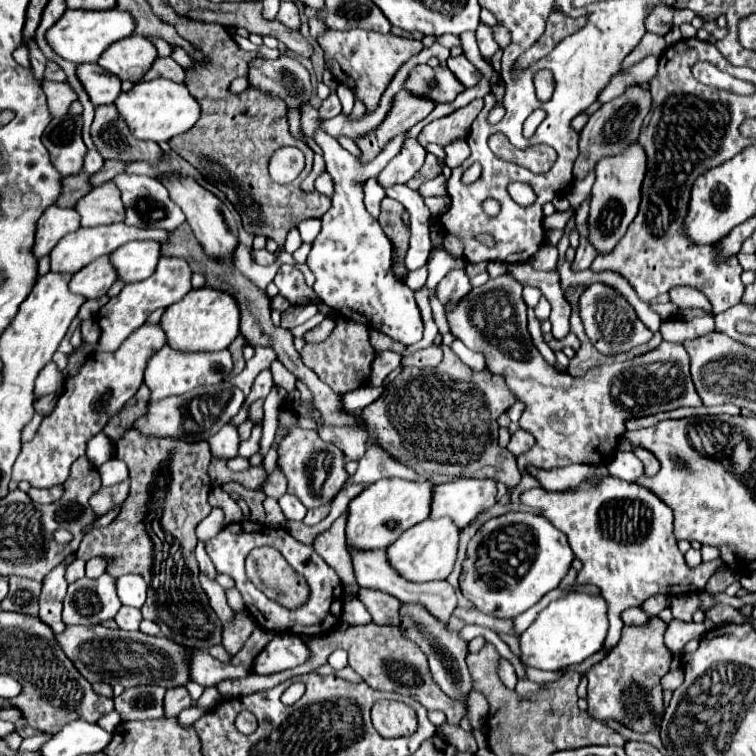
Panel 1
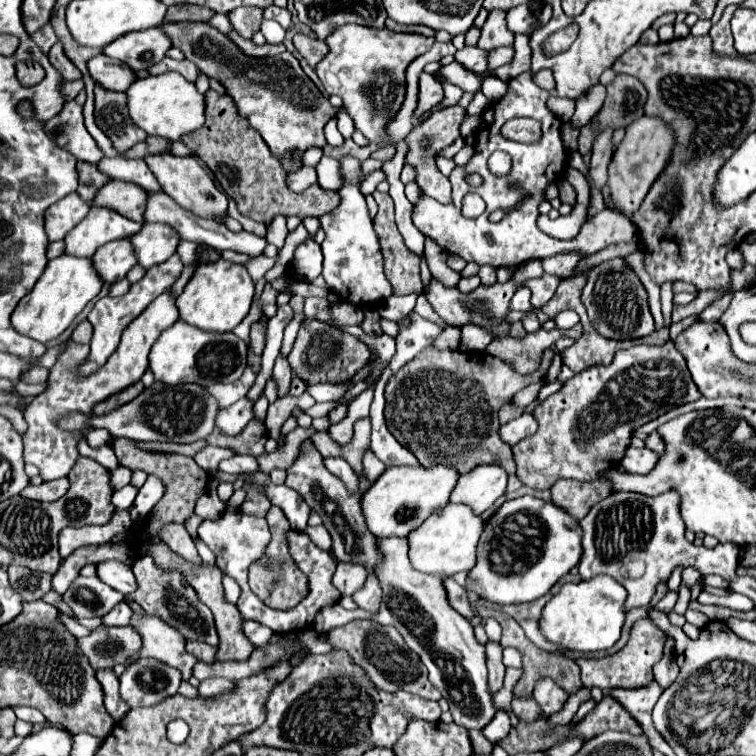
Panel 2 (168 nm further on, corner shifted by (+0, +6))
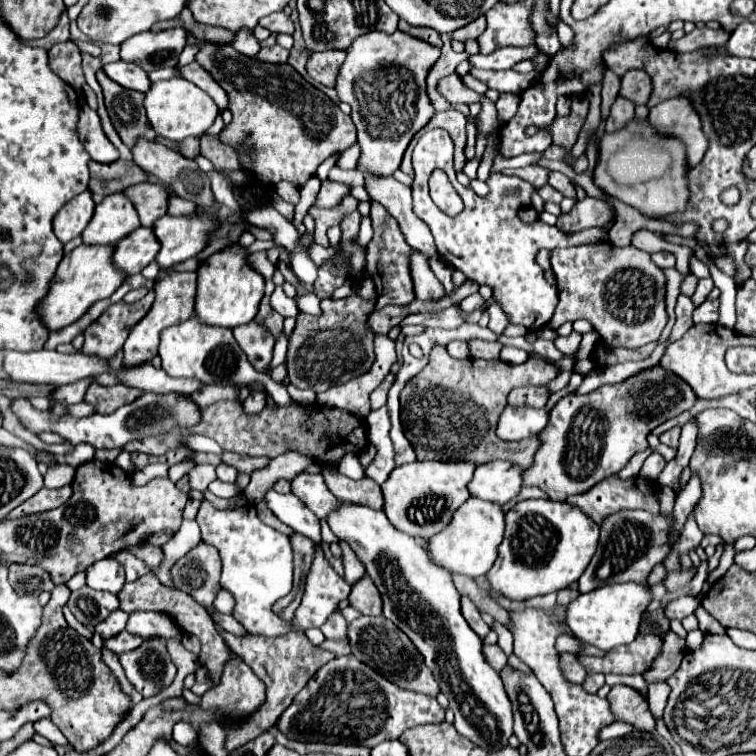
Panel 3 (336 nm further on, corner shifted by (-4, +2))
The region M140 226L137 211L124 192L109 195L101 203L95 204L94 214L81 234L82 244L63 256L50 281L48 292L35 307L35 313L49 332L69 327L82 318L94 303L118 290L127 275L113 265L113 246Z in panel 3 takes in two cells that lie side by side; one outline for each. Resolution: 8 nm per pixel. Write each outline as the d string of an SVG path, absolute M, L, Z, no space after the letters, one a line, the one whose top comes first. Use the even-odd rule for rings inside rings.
M124 192L95 204L90 222L81 234L83 245L112 245L141 226L137 211Z
M83 245L66 253L52 277L48 292L37 303L35 313L49 332L60 331L82 318L97 301L110 297L127 279L127 275L114 267L112 245Z

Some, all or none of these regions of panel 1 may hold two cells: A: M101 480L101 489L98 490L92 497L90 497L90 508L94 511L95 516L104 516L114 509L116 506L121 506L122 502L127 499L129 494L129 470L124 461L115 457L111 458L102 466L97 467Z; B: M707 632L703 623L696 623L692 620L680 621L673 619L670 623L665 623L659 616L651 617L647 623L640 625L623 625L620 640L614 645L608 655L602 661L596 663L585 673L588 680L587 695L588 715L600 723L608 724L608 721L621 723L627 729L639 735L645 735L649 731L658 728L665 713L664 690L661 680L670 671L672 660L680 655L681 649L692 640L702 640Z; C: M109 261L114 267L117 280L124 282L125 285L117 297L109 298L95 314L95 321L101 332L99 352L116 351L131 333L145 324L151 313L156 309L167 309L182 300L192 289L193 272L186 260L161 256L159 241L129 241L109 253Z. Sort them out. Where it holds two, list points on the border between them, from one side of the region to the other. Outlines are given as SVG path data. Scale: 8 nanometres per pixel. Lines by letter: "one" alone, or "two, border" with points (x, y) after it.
A: two, border (128, 480), (126, 479), (110, 486), (101, 486)
B: two, border (668, 623), (663, 639), (673, 657)
C: two, border (161, 256), (155, 264), (154, 270), (146, 278), (125, 284)

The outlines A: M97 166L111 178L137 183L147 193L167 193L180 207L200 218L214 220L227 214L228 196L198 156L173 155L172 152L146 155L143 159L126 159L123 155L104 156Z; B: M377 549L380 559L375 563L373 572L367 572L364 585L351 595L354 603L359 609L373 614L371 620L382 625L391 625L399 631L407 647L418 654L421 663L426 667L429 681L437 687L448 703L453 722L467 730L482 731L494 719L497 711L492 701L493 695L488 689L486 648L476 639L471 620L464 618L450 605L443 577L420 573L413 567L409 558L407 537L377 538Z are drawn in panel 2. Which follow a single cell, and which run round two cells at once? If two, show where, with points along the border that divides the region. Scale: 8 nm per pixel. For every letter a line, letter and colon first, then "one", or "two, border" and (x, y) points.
A: two, border (143, 159), (154, 175), (163, 191)
B: two, border (373, 571), (382, 592), (378, 609), (373, 614)

